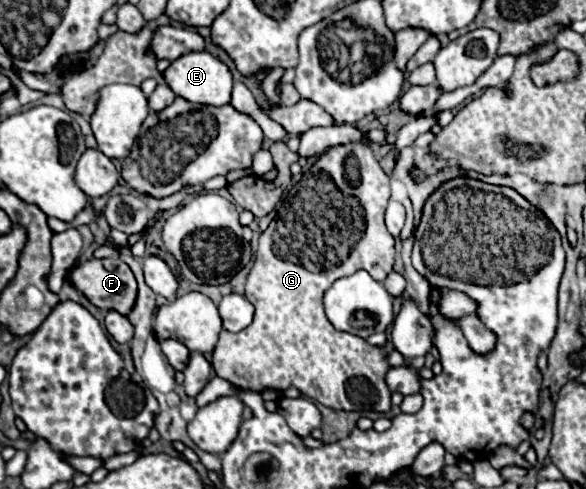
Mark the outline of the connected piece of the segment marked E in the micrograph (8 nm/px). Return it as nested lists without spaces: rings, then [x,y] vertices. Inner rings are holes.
[[[208,51],[186,53],[180,59],[172,61],[170,67],[164,71],[164,79],[166,79],[166,83],[170,85],[170,89],[176,95],[180,95],[180,97],[184,97],[184,99],[188,99],[192,103],[214,105],[214,107],[220,107],[220,105],[230,103],[232,85],[234,85],[234,79],[232,79],[230,69],[218,57],[214,57]]]

